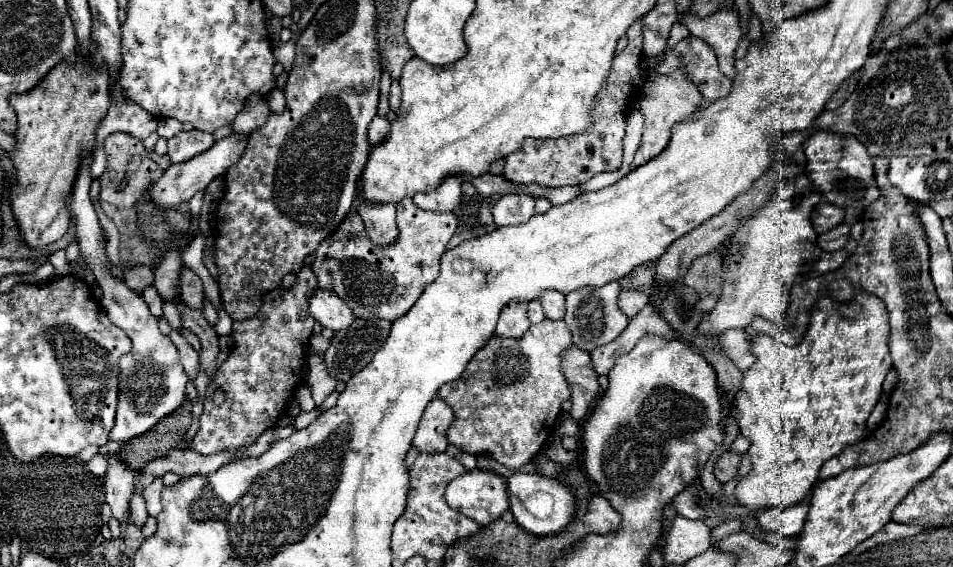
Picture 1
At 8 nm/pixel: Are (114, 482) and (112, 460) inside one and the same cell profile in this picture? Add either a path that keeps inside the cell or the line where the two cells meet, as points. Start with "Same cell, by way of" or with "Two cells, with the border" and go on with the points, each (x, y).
Same cell, by way of (115, 471)

